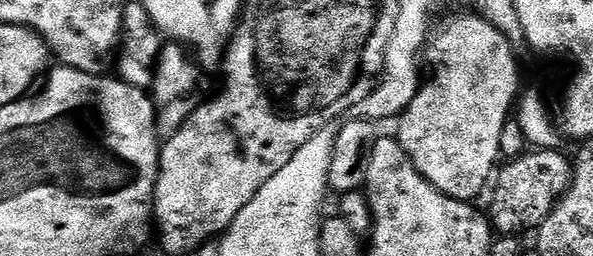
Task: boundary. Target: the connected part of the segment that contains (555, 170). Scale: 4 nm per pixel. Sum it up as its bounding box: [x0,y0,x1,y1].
[488,149,574,237]

